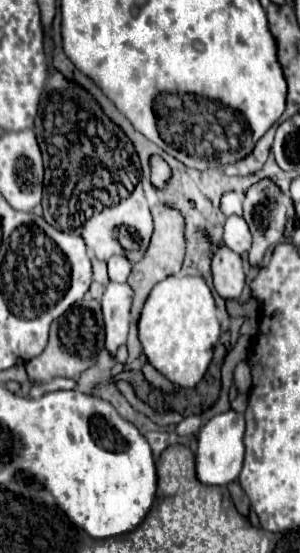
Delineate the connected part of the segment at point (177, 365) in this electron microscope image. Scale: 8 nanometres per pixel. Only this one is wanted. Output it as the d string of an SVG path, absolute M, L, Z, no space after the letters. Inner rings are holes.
M169 276L155 284L139 318L139 340L147 360L173 384L193 388L213 360L213 348L221 338L217 306L203 278Z

